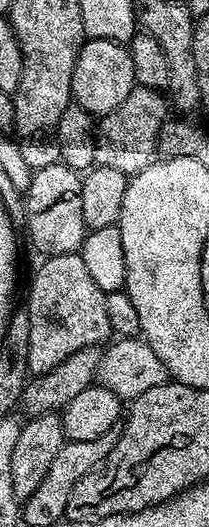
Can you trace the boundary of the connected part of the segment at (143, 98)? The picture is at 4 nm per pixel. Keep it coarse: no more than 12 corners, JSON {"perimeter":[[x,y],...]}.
{"perimeter":[[135,85],[101,115],[95,163],[127,176],[155,161],[167,99]]}

